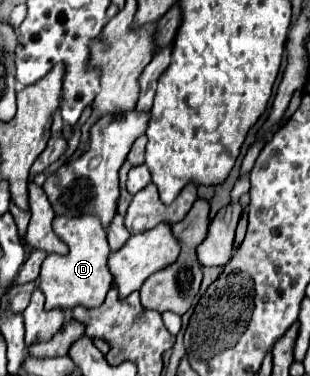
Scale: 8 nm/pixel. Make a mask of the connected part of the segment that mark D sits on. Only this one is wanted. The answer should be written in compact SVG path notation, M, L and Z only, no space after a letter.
M92 215L88 217L56 217L54 219L54 233L66 241L70 253L68 255L48 255L42 263L40 271L40 291L46 295L46 311L62 309L66 319L70 319L70 311L78 305L96 307L106 297L112 285L112 273L108 269L108 255L110 247L106 241L106 231L102 229L100 221Z

